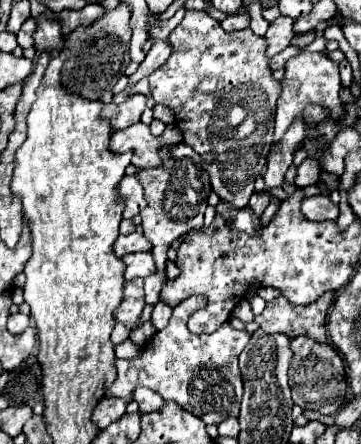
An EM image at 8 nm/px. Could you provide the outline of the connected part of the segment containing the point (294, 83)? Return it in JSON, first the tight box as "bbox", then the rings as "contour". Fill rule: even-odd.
{"bbox":[273,52,343,142],"contour":[[[305,52],[299,54],[295,58],[289,58],[285,64],[285,78],[281,80],[281,96],[277,100],[277,116],[275,116],[275,136],[273,142],[281,142],[281,138],[285,136],[285,132],[289,130],[289,126],[295,120],[305,120],[305,108],[309,104],[319,104],[323,108],[329,110],[327,118],[323,122],[319,122],[317,126],[325,126],[329,120],[339,122],[343,118],[343,100],[339,98],[339,90],[341,90],[341,78],[339,78],[339,62],[329,60],[325,54],[321,52]]]}

